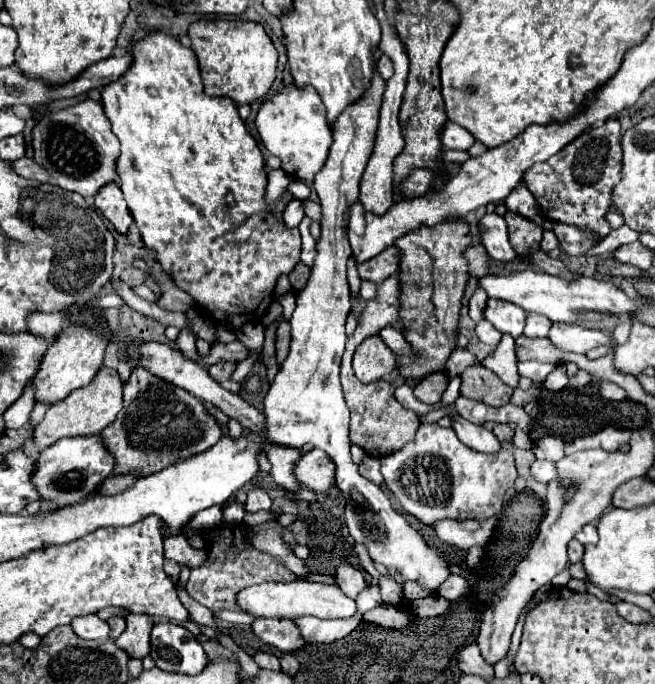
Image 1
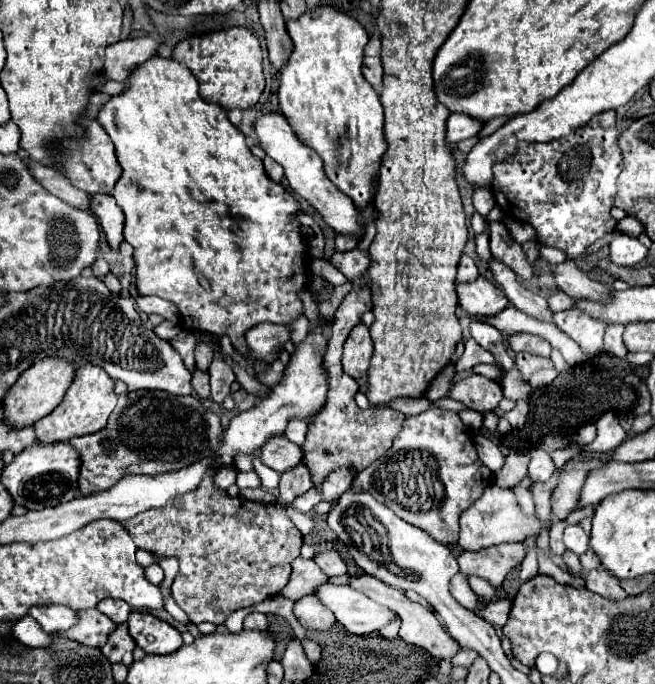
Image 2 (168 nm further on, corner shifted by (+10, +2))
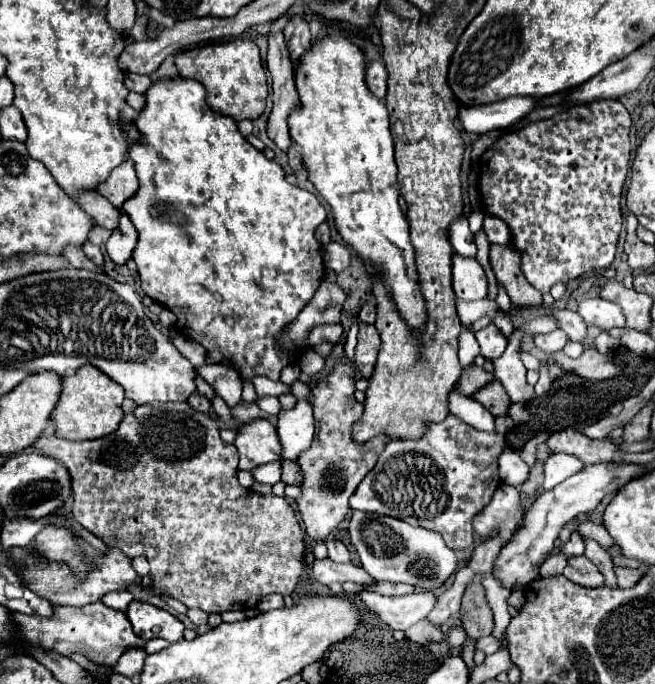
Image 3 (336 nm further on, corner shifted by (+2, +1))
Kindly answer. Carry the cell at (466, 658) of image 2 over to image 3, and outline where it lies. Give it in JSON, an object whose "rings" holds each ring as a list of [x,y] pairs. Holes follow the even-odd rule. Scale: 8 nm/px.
{"rings":[[[484,636],[484,638],[480,638],[480,640],[478,640],[476,648],[484,650],[486,654],[492,654],[492,652],[496,652],[496,650],[500,648],[500,642],[498,642],[494,636]]]}

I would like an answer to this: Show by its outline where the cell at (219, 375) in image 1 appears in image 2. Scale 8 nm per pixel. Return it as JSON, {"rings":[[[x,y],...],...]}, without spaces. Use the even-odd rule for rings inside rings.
{"rings":[[[194,369],[192,373],[192,387],[194,387],[194,397],[198,399],[206,399],[210,397],[210,375],[208,371],[200,371],[200,369]]]}

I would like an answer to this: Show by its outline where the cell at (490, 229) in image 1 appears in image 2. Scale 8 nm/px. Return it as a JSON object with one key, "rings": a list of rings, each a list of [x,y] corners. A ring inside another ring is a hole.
{"rings":[[[494,257],[490,259],[488,263],[496,283],[502,287],[504,295],[508,297],[508,301],[520,309],[522,313],[530,315],[530,317],[536,317],[540,321],[552,321],[552,311],[548,309],[548,303],[546,303],[546,297],[534,293],[532,289],[528,289],[526,285],[518,283],[516,279],[516,273],[512,273],[512,269],[508,269],[502,261],[496,261]]]}

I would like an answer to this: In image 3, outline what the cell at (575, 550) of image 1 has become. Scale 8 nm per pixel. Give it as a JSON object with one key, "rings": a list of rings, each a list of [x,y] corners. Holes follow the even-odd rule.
{"rings":[[[576,556],[576,558],[568,560],[568,564],[564,568],[564,576],[570,582],[574,582],[578,586],[584,586],[584,588],[604,586],[604,576],[586,556]]]}

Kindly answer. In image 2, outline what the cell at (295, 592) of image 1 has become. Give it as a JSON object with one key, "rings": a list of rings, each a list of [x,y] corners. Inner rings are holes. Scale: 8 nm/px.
{"rings":[[[318,585],[314,595],[320,603],[334,613],[338,623],[354,635],[366,635],[384,627],[396,613],[384,605],[378,605],[364,593],[344,585]]]}

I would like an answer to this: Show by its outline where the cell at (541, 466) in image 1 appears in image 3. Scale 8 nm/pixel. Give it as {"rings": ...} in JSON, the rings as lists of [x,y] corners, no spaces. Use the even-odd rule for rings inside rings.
{"rings":[[[552,454],[546,460],[546,480],[544,480],[544,490],[552,490],[556,484],[564,482],[566,478],[574,476],[580,472],[586,464],[572,456],[572,454]]]}

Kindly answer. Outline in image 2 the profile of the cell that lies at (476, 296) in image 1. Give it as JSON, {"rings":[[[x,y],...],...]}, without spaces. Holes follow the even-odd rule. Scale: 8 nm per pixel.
{"rings":[[[466,253],[462,255],[460,259],[460,265],[458,265],[458,283],[470,283],[470,281],[476,281],[480,277],[472,257],[468,257]]]}

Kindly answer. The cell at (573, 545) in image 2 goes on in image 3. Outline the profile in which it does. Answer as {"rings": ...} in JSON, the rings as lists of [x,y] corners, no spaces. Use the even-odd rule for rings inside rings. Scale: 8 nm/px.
{"rings":[[[574,532],[572,536],[570,536],[570,540],[560,548],[560,552],[566,556],[566,558],[574,558],[574,556],[580,556],[582,552],[584,552],[584,542],[582,542],[582,538],[580,538],[580,534],[578,532]]]}

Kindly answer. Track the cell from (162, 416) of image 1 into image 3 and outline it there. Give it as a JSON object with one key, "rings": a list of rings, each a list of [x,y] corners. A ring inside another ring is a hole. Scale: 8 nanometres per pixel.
{"rings":[[[154,402],[154,404],[146,404],[146,406],[138,406],[132,414],[126,414],[124,420],[120,422],[118,430],[98,438],[98,440],[86,440],[86,442],[74,442],[74,440],[62,440],[56,438],[54,434],[44,434],[38,438],[36,444],[32,444],[28,448],[30,452],[44,452],[52,458],[56,458],[58,462],[64,462],[64,466],[68,468],[68,474],[72,478],[72,518],[82,524],[88,532],[92,532],[94,536],[98,536],[106,546],[110,548],[118,548],[122,550],[126,556],[146,556],[150,562],[150,578],[152,578],[152,592],[154,594],[166,594],[172,596],[174,600],[180,600],[182,604],[186,604],[188,608],[200,608],[208,614],[222,614],[228,610],[250,610],[256,608],[258,600],[266,594],[292,594],[292,590],[298,584],[298,578],[304,570],[304,534],[302,528],[294,516],[292,506],[280,498],[280,496],[262,496],[252,492],[250,488],[242,488],[238,478],[236,478],[236,464],[238,464],[238,450],[234,444],[226,444],[222,442],[220,434],[218,434],[218,426],[216,420],[212,420],[208,414],[204,412],[196,412],[188,406],[188,402]]]}

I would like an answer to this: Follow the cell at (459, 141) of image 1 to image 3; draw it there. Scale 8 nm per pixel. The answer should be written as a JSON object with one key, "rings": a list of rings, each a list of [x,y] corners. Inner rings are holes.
{"rings":[[[506,98],[504,102],[492,102],[488,106],[462,106],[462,128],[472,134],[486,134],[490,130],[506,128],[520,122],[536,108],[532,98]]]}

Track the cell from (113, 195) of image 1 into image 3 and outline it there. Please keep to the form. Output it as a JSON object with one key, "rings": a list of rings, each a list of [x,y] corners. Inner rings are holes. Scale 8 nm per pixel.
{"rings":[[[122,216],[120,226],[116,230],[112,230],[110,240],[106,242],[106,252],[116,266],[124,266],[132,258],[132,252],[136,248],[136,240],[138,240],[136,228],[128,220],[128,216]]]}

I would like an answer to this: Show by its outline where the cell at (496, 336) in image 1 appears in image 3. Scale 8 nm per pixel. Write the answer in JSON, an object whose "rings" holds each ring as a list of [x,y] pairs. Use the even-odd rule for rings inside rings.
{"rings":[[[488,324],[486,328],[478,330],[476,340],[482,348],[482,356],[488,360],[496,360],[498,356],[502,356],[502,352],[506,350],[506,344],[508,344],[506,338],[502,336],[502,332],[494,324]]]}

